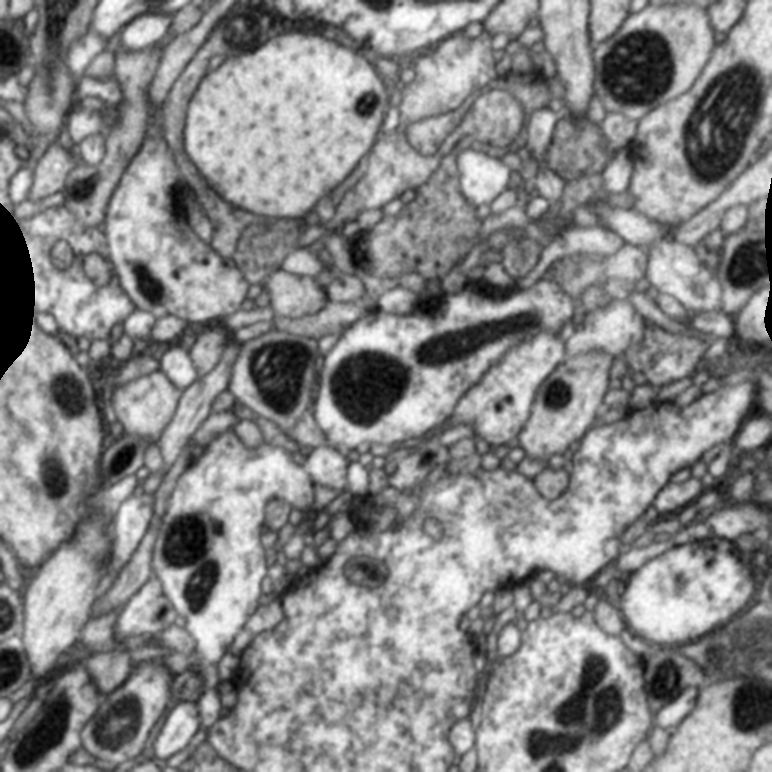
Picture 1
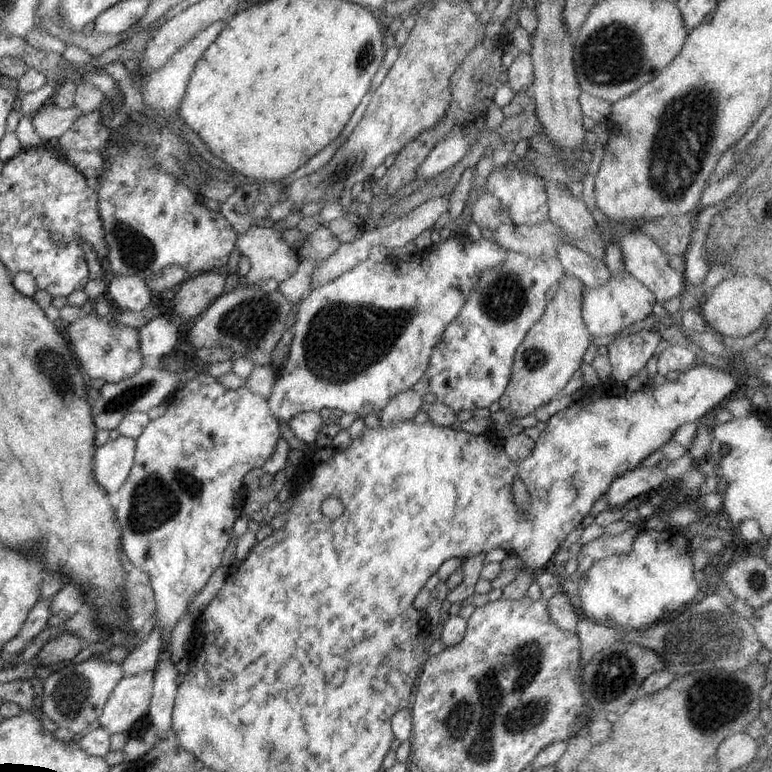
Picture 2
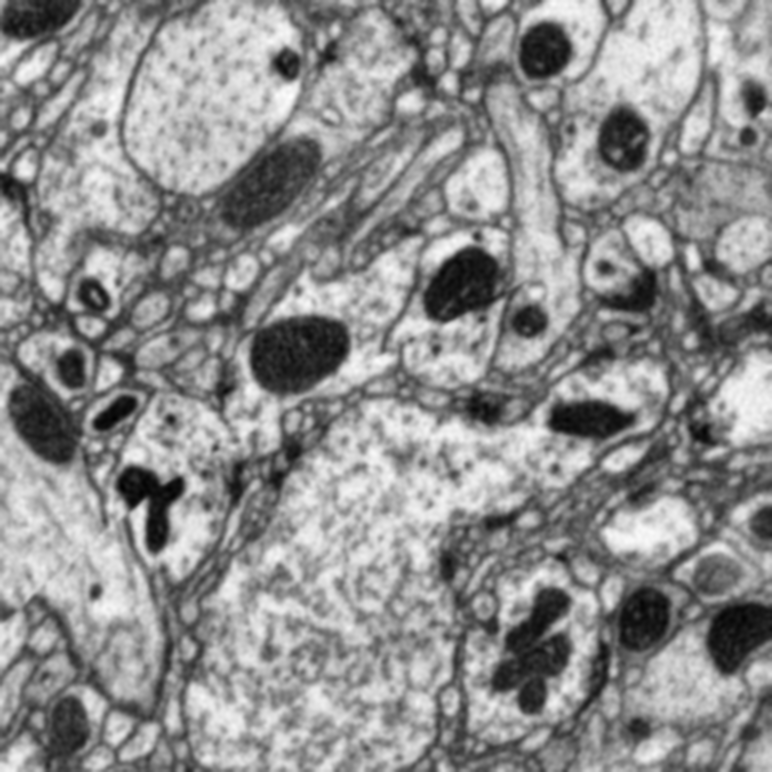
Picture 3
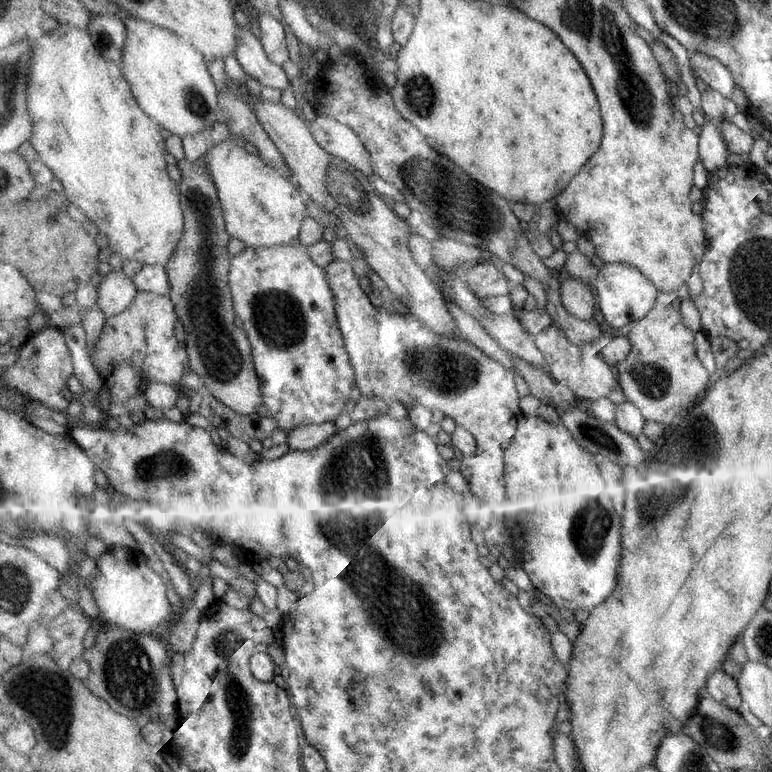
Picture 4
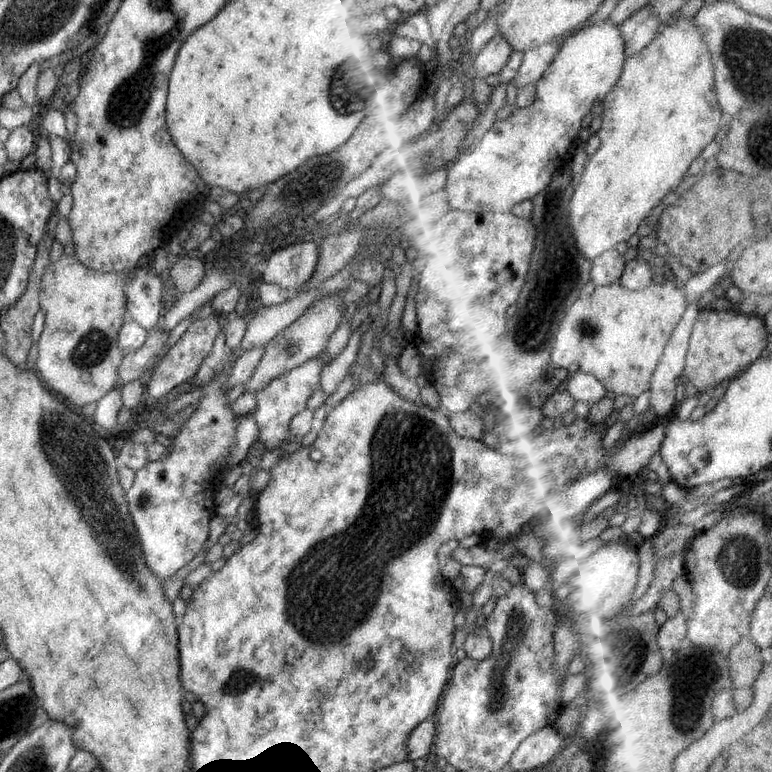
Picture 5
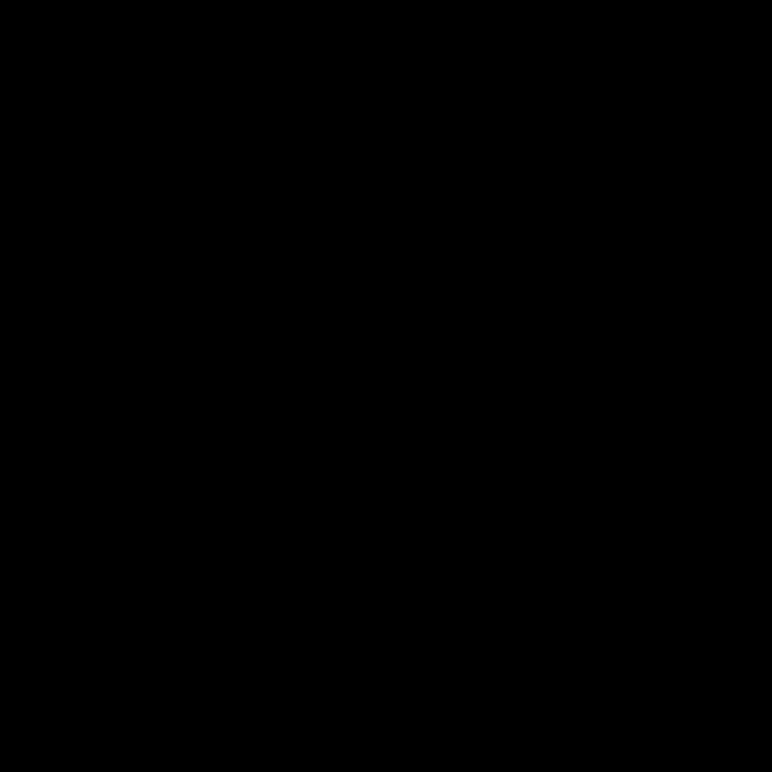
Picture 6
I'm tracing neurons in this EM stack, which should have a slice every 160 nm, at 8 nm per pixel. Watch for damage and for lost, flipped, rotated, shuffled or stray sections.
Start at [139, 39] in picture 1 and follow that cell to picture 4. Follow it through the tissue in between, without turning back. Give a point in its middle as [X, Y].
[714, 75]

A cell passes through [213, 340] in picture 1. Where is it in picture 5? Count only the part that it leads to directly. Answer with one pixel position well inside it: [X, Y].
[188, 274]

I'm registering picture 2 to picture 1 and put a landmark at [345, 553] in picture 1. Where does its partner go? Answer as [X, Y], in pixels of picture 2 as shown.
[315, 518]

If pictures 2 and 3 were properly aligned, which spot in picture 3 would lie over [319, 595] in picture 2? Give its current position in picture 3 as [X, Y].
[329, 585]

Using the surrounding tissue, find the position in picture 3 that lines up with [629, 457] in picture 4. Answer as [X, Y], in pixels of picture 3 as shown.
[102, 427]

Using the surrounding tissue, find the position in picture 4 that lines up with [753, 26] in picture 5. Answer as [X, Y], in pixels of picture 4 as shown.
[7, 49]

